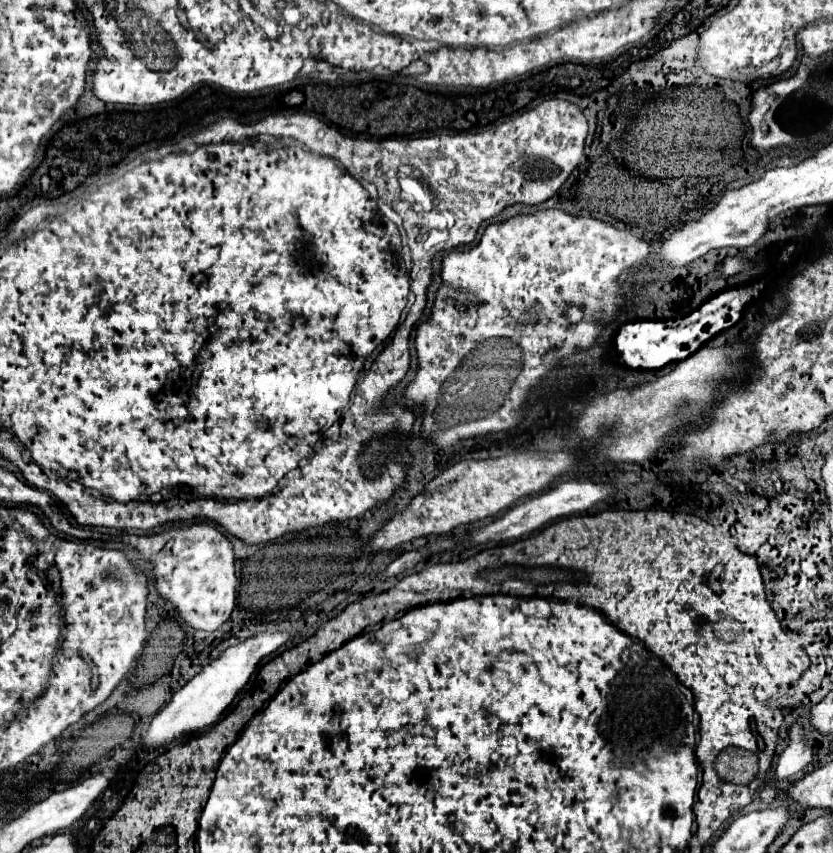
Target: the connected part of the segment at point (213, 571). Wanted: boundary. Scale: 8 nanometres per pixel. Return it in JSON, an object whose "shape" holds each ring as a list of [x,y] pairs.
{"shape":[[[196,522],[186,526],[170,526],[168,530],[152,536],[132,536],[132,546],[138,548],[144,560],[150,560],[154,568],[154,576],[158,580],[158,594],[172,602],[174,610],[182,614],[182,618],[198,630],[218,630],[232,614],[236,604],[236,586],[238,578],[234,574],[234,550],[230,540],[210,522]]]}

